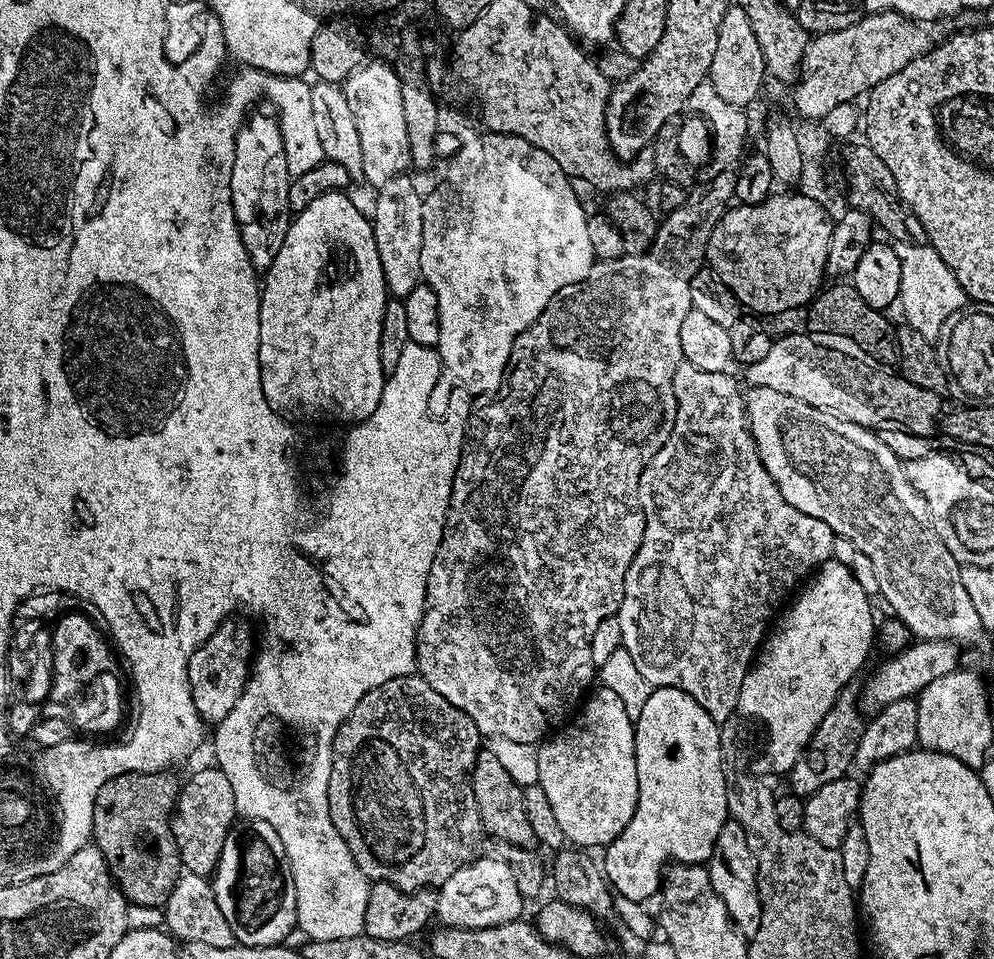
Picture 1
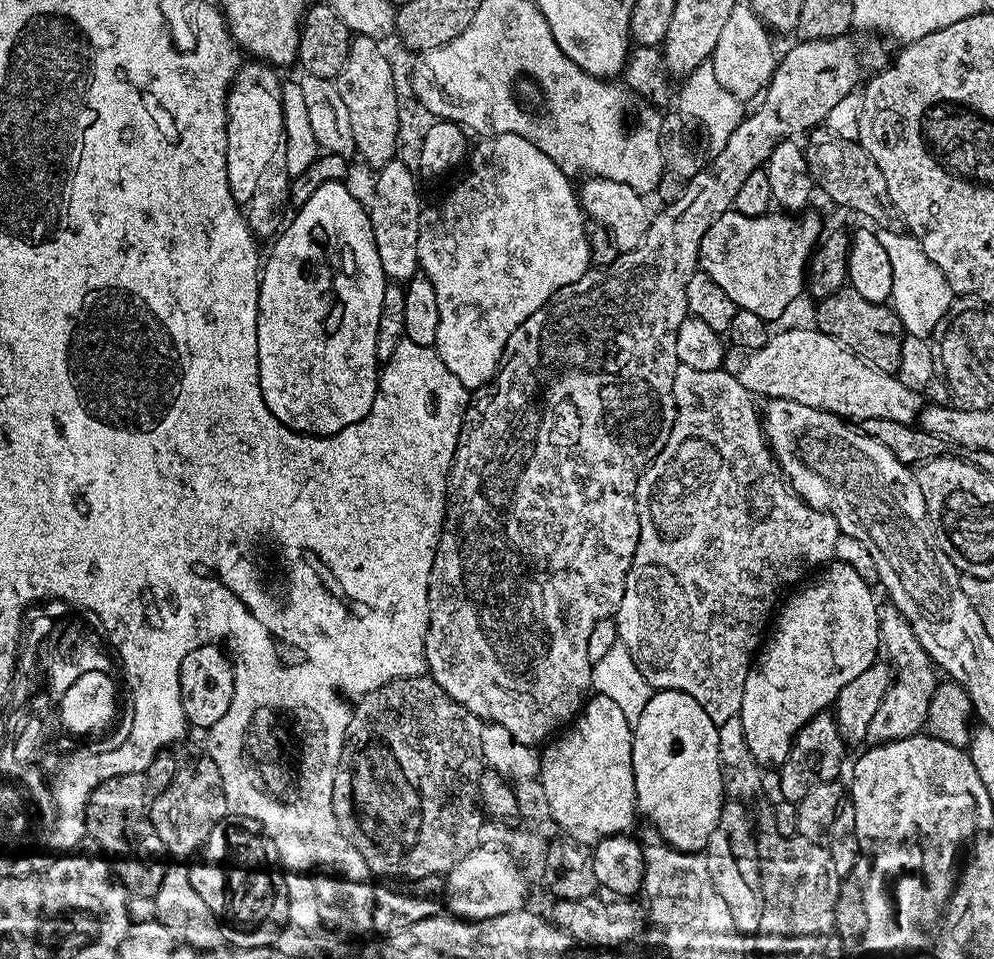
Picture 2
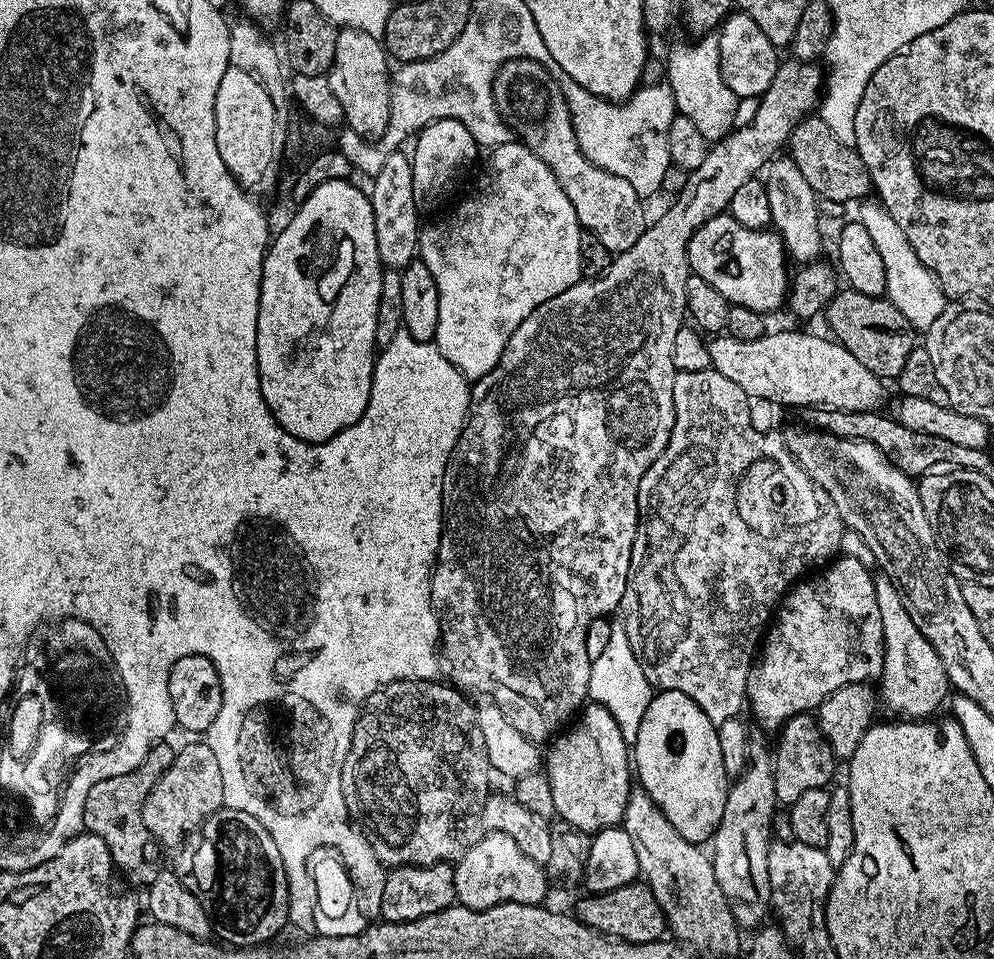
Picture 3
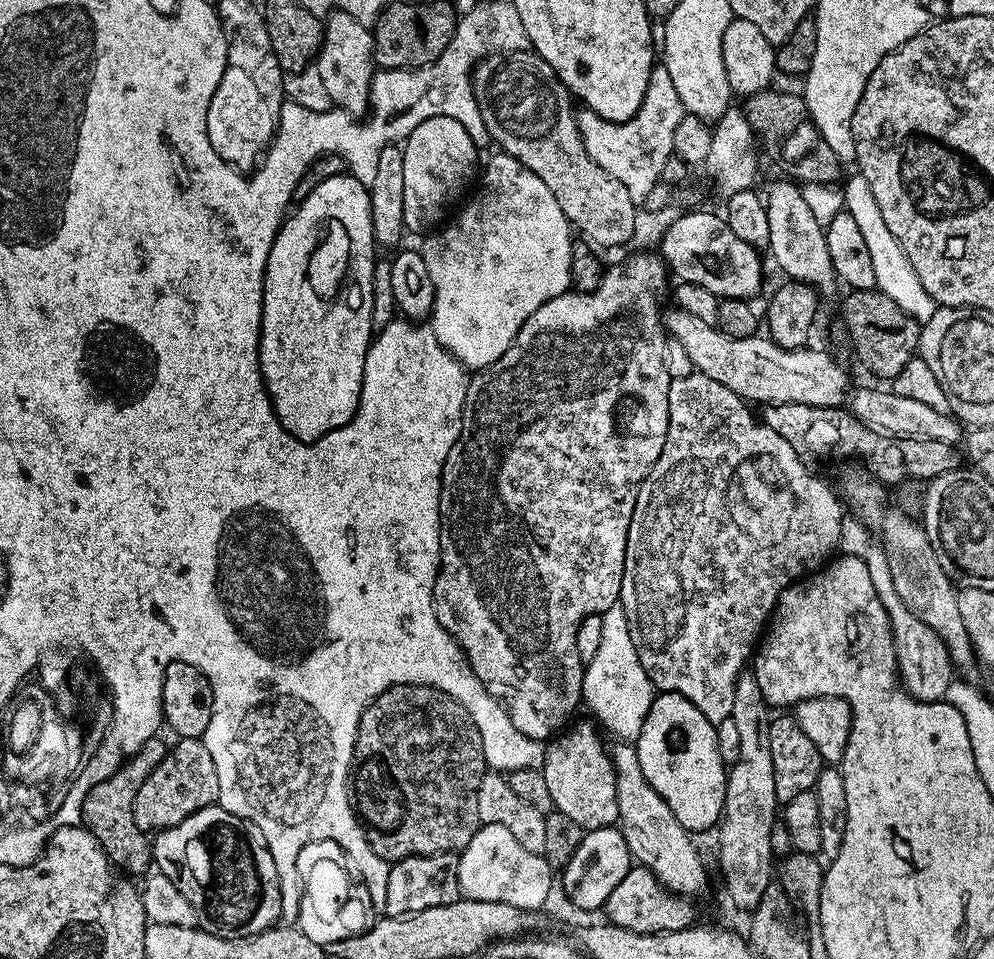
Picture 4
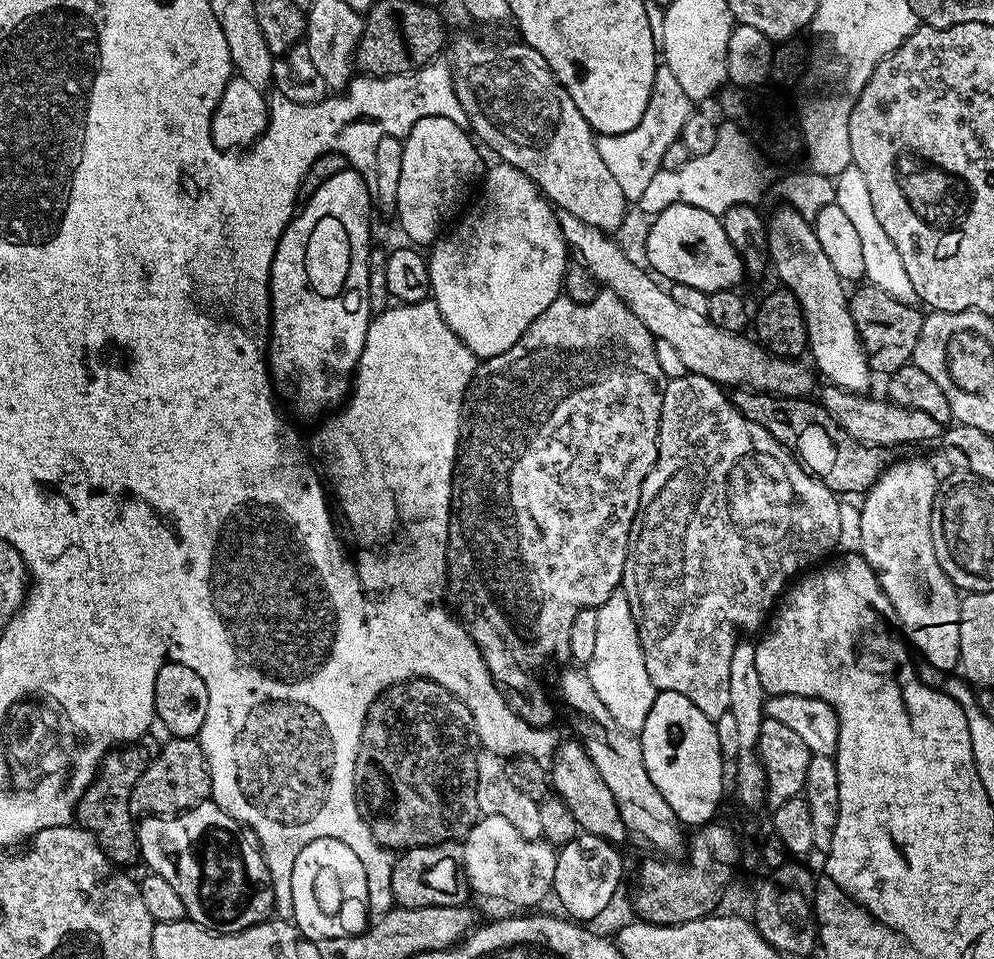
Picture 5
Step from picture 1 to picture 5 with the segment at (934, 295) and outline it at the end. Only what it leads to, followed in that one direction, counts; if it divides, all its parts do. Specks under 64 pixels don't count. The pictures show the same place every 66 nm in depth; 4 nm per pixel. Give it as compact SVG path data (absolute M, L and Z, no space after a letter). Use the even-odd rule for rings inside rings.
M855 170L849 171L843 178L835 181L836 198L834 203L842 206L842 210L850 217L851 224L862 241L862 258L866 262L864 271L867 283L873 284L878 290L886 290L890 298L903 304L915 305L917 303L916 291L906 274L906 266L902 266L902 257L898 250L894 250L894 242L886 238L886 230L878 226L878 218L874 218L874 206L870 206L870 190L866 190L866 178Z

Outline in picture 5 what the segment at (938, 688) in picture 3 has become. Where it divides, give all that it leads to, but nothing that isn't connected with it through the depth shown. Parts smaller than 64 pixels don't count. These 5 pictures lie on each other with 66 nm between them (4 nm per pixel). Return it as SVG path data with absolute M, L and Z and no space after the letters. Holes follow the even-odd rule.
M900 460L897 464L889 463L881 472L880 477L876 479L871 488L868 489L863 497L864 504L859 505L860 517L862 518L862 546L859 555L864 557L865 562L876 571L878 582L882 586L882 590L886 594L888 601L892 603L895 623L898 625L899 631L902 633L905 641L910 645L911 651L914 653L915 659L918 661L918 675L926 684L935 685L937 683L936 676L939 678L947 677L949 674L957 671L960 662L960 639L958 638L958 626L960 625L960 597L955 584L952 583L947 574L938 566L938 558L934 554L934 538L932 537L932 511L934 510L934 498L936 497L936 489L938 487L938 475L924 460Z

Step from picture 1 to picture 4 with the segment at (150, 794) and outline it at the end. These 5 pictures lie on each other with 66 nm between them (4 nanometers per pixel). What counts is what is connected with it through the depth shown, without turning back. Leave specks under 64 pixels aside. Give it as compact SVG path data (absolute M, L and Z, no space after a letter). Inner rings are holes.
M160 739L147 740L142 746L142 750L135 756L125 759L123 766L114 774L110 774L110 778L106 778L106 782L96 782L95 786L82 797L81 804L84 805L81 806L80 812L84 815L83 827L87 828L89 834L100 843L102 850L113 865L124 874L144 871L147 873L154 864L152 845L146 833L134 822L132 803L136 797L138 786L142 786L142 782L146 782L146 778L154 770L154 766L158 766L162 762L162 758L170 755L169 741Z

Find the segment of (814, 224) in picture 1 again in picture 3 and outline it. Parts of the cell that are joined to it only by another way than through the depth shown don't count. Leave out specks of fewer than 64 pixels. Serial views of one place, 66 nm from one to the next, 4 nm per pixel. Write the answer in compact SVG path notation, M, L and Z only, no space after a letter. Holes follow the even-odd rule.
M727 214L710 218L710 222L699 228L688 243L688 266L698 278L706 278L706 282L710 282L710 286L714 286L718 294L728 299L729 305L741 304L761 314L769 314L768 312L774 311L779 304L785 303L790 287L790 270L788 272L787 263L789 264L789 261L786 259L784 241L781 240L779 232L747 228Z

